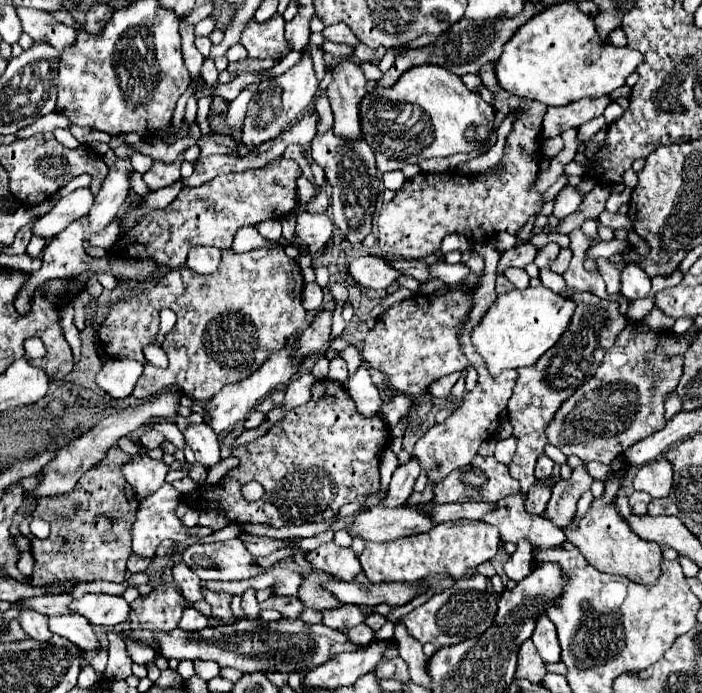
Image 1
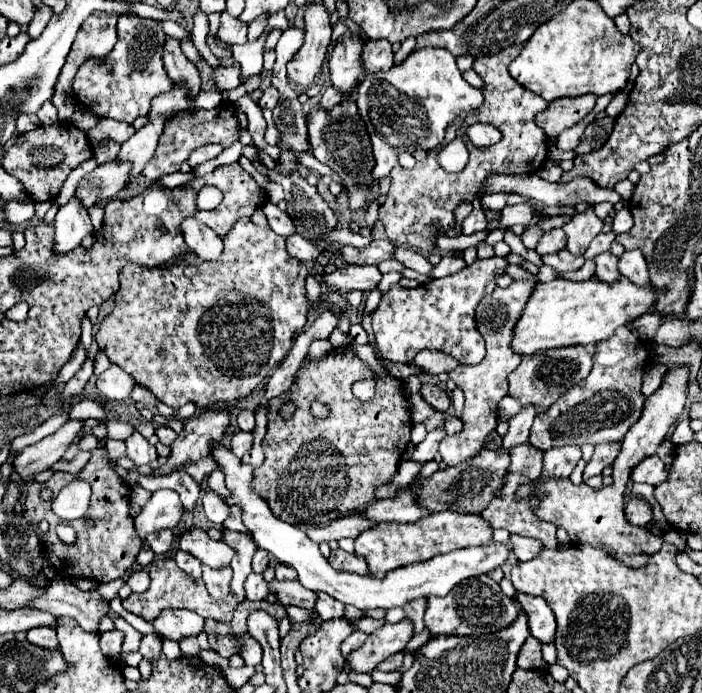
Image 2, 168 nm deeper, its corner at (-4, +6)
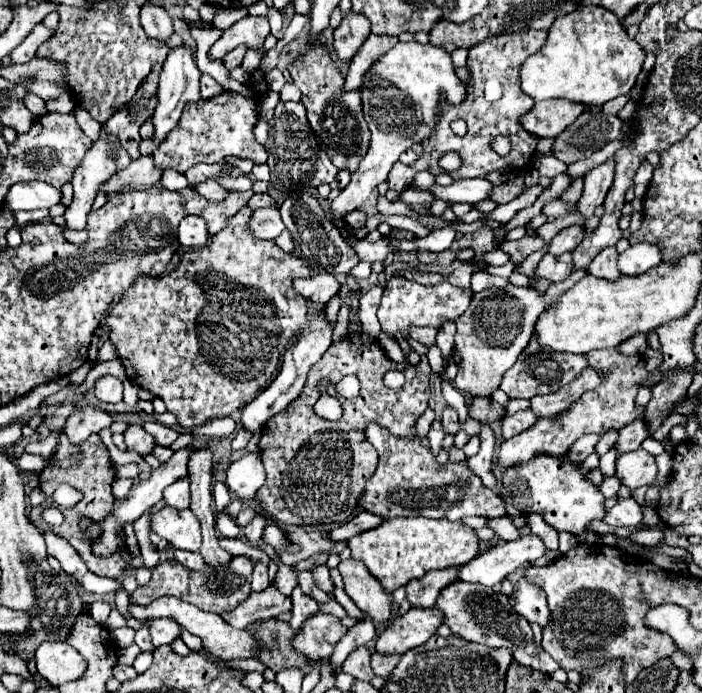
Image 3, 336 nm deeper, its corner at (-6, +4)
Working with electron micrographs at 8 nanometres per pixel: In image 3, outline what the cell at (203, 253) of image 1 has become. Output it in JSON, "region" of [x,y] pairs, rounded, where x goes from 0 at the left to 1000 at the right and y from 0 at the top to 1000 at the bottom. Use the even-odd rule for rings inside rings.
{"region":[[[265,312],[254,329],[254,346],[259,355],[268,355],[268,358],[293,355],[293,349],[296,349],[293,320],[282,312]]]}

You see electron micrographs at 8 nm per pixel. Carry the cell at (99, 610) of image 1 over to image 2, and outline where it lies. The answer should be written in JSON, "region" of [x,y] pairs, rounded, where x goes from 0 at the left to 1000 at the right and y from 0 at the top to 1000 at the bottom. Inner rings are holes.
{"region":[[[80,831],[57,863],[43,866],[37,874],[77,889],[103,889],[125,912],[140,912],[142,892],[154,886],[154,869],[137,851],[117,854],[91,831]]]}

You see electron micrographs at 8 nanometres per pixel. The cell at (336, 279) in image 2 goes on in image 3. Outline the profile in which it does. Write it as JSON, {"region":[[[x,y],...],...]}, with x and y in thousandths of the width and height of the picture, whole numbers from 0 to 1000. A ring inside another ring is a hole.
{"region":[[[450,395],[436,404],[419,404],[419,416],[433,430],[442,430],[453,439],[464,439],[484,421],[484,407],[473,395]]]}

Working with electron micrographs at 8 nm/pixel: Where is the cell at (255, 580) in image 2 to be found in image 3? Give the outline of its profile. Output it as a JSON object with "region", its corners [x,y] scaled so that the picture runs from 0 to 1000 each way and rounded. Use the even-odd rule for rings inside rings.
{"region":[[[365,814],[362,825],[359,825],[359,840],[356,840],[359,854],[373,854],[373,851],[382,848],[382,843],[385,843],[385,837],[382,837],[382,820],[376,814]]]}

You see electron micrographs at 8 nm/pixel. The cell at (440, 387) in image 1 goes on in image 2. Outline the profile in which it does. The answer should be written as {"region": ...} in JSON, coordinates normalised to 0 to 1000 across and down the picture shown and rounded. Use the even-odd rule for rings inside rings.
{"region":[[[598,505],[590,517],[590,525],[610,540],[630,540],[644,537],[655,522],[630,505]]]}

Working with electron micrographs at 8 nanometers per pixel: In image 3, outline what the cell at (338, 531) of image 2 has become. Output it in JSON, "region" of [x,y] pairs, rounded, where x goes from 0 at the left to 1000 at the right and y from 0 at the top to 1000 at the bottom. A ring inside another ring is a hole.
{"region":[[[410,759],[407,768],[425,788],[430,788],[430,799],[399,799],[405,814],[422,814],[425,808],[444,805],[456,797],[462,799],[484,799],[496,782],[473,779],[464,765],[439,765],[439,759]]]}

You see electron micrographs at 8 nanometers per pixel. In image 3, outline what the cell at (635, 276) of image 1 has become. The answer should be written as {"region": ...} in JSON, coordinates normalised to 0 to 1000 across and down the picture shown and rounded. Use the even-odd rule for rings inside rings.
{"region":[[[923,349],[903,352],[880,369],[880,387],[892,398],[912,398],[943,378],[940,361]]]}

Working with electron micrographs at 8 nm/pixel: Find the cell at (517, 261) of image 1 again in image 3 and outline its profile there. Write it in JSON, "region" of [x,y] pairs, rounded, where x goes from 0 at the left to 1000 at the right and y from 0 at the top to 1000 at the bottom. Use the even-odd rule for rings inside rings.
{"region":[[[558,398],[550,410],[550,418],[538,444],[538,462],[544,468],[547,482],[564,491],[564,479],[570,479],[573,488],[581,491],[584,473],[590,470],[613,470],[627,476],[632,465],[652,462],[652,456],[670,442],[670,430],[672,430],[670,416],[650,416],[641,407],[630,407],[624,413],[601,413],[578,404],[575,398]]]}

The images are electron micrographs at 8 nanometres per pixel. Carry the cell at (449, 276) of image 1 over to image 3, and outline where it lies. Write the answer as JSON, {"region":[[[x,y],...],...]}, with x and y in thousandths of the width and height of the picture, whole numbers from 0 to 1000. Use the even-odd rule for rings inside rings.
{"region":[[[510,346],[507,352],[499,349],[499,355],[510,364],[510,372],[513,372],[513,375],[521,375],[521,378],[550,375],[550,369],[553,369],[553,352],[550,352],[547,346],[538,346],[538,349]]]}

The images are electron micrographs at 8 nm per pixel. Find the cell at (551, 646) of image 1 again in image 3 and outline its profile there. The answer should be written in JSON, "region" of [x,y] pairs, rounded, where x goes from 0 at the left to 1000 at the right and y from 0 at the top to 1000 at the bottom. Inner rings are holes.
{"region":[[[741,837],[726,866],[732,869],[732,880],[744,886],[755,900],[766,900],[778,906],[783,895],[783,880],[778,872],[778,857],[772,857],[772,851],[766,851],[764,846],[755,846],[755,840],[749,837]]]}

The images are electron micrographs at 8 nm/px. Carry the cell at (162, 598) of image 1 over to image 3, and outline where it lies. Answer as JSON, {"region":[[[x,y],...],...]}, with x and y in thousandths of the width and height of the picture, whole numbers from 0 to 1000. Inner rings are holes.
{"region":[[[234,808],[228,811],[219,823],[217,823],[217,837],[202,846],[202,848],[194,848],[194,854],[185,860],[185,872],[197,872],[197,874],[211,874],[214,869],[219,869],[222,863],[228,860],[251,860],[262,869],[271,869],[271,872],[279,872],[282,877],[293,880],[293,883],[305,883],[311,889],[319,889],[330,880],[336,880],[353,860],[356,860],[356,846],[353,846],[353,837],[356,837],[356,820],[350,823],[350,808],[345,808],[345,823],[333,825],[333,823],[291,823],[291,825],[299,825],[299,828],[288,828],[288,825],[274,825],[274,823],[265,823],[256,811],[248,811],[248,808]]]}

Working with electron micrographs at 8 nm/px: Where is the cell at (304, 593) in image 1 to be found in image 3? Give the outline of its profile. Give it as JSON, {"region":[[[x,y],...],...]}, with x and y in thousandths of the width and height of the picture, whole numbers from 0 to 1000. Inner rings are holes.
{"region":[[[382,846],[382,851],[368,854],[368,857],[356,857],[350,869],[345,869],[345,874],[339,874],[339,880],[333,880],[333,886],[322,886],[322,898],[328,898],[328,903],[333,906],[348,906],[362,895],[370,892],[382,892],[382,889],[396,889],[402,883],[413,883],[416,880],[416,863],[405,860],[402,854],[396,854],[393,846]]]}

